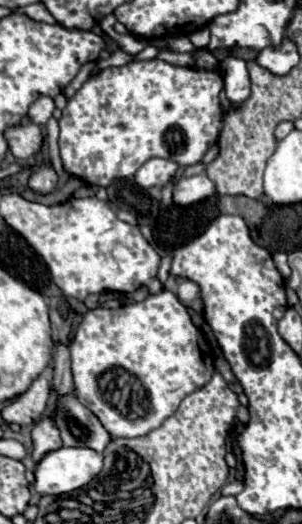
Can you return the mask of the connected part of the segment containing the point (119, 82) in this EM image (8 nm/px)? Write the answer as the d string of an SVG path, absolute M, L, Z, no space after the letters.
M149 59L149 61L135 61L135 63L127 63L123 67L109 67L103 69L101 75L97 77L89 77L87 83L73 95L73 99L67 103L67 107L63 109L63 115L59 119L59 149L61 149L61 161L63 161L63 169L75 177L81 177L87 183L95 183L95 185L103 185L107 187L111 181L115 179L131 179L135 175L135 171L149 159L153 157L163 157L163 159L171 159L181 167L187 165L195 165L199 163L207 149L211 145L215 145L217 141L217 133L223 127L223 115L221 115L221 105L219 105L219 91L223 89L223 77L219 75L219 71L199 71L195 67L177 67L159 59Z

